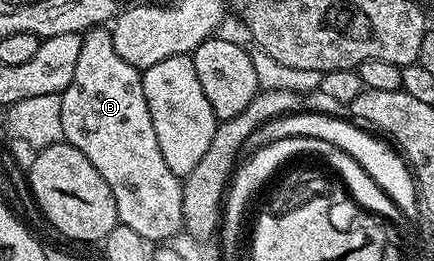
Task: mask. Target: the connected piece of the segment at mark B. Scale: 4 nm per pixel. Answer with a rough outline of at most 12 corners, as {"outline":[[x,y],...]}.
{"outline":[[83,34],[64,139],[151,244],[183,230],[142,73]]}

